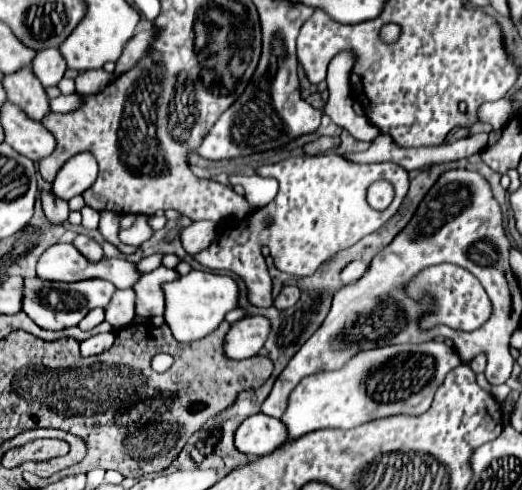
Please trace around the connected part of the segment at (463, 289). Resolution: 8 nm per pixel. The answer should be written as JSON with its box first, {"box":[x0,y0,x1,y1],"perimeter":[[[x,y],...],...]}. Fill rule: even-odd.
{"box":[407,264,491,330],"perimeter":[[[439,264],[439,266],[425,268],[423,272],[419,272],[411,280],[411,284],[407,286],[407,292],[413,298],[421,298],[423,292],[431,292],[435,296],[435,300],[437,300],[437,310],[433,314],[427,314],[421,320],[423,328],[431,328],[435,324],[447,324],[447,326],[451,326],[455,330],[475,330],[491,314],[489,296],[485,294],[479,280],[471,272],[467,272],[467,270],[463,270],[461,266],[455,266],[455,264]]]}

